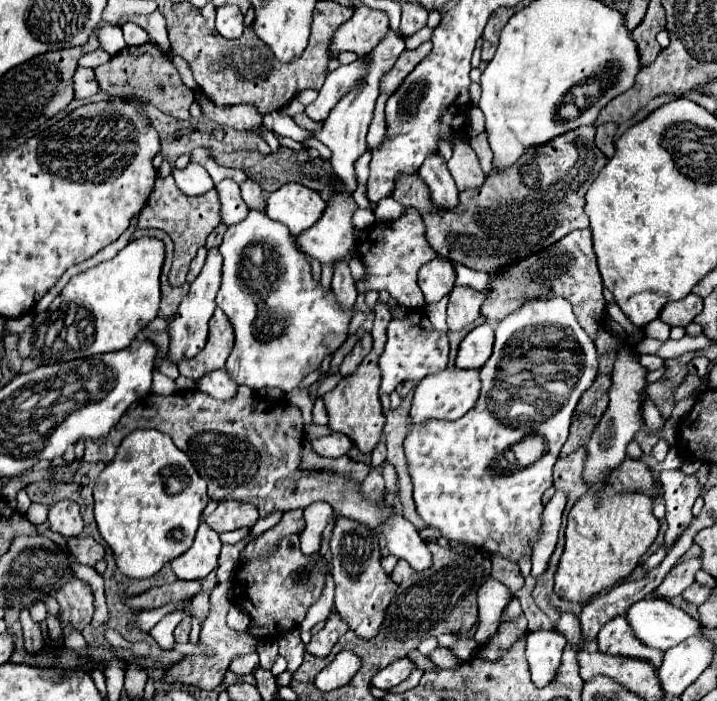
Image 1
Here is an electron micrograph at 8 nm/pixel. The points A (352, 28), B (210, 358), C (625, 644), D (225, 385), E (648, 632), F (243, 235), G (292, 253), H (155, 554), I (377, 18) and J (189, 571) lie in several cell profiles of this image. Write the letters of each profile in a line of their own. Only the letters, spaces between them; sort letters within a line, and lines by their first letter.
A I
B
C
D
E
F G
H
J

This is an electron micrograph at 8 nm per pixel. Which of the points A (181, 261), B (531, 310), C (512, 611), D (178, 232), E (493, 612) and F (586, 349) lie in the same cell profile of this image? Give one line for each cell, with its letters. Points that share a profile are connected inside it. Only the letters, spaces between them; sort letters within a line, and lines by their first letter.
A D
B F
C
E

